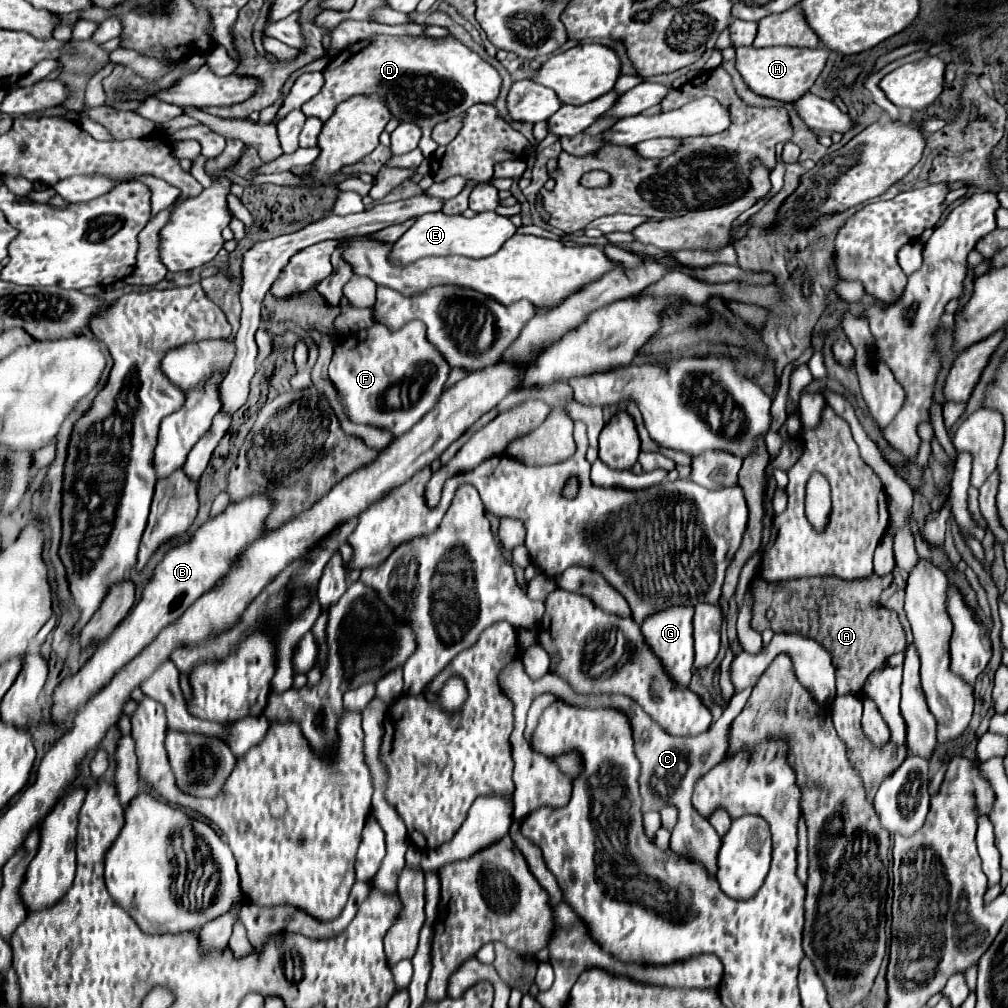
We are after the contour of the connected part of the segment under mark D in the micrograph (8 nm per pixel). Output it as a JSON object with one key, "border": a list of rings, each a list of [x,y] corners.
{"border":[[[373,36],[339,52],[323,70],[325,86],[301,106],[305,116],[329,120],[337,104],[357,94],[379,94],[401,122],[415,122],[423,130],[419,148],[425,158],[437,150],[431,130],[437,122],[465,112],[473,104],[495,104],[501,92],[499,72],[455,38]]]}

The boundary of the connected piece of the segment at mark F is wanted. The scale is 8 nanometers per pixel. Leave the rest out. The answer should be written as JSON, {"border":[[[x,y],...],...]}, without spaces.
{"border":[[[417,320],[407,322],[401,330],[391,332],[385,326],[371,326],[369,330],[355,332],[341,338],[335,344],[335,354],[329,364],[329,378],[339,394],[339,402],[345,408],[345,416],[357,424],[371,424],[377,428],[387,428],[395,436],[411,430],[439,400],[443,384],[449,376],[449,364],[425,338],[425,326]]]}

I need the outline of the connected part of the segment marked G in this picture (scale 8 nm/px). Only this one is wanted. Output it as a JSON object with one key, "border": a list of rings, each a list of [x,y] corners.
{"border":[[[671,606],[669,610],[661,610],[643,620],[641,632],[653,652],[661,658],[667,674],[679,684],[687,686],[693,670],[693,608],[687,606]]]}

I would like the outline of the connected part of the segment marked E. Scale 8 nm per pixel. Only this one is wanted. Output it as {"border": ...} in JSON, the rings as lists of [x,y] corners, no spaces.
{"border":[[[429,212],[415,220],[415,224],[393,244],[391,260],[397,264],[411,264],[425,256],[447,256],[459,254],[467,258],[485,258],[495,254],[503,242],[507,242],[515,234],[515,226],[509,218],[503,218],[495,212],[481,212],[473,218],[463,216],[447,216],[443,212]]]}

